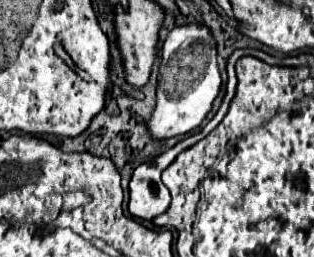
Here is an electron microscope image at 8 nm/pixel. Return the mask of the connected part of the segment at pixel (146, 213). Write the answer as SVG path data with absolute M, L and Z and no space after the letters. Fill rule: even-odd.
M224 101L224 103L222 103L218 115L216 115L208 125L204 125L204 129L202 129L200 133L182 139L180 143L176 143L176 145L170 147L168 151L160 153L158 157L154 157L154 159L150 159L150 161L146 161L146 163L142 163L142 165L138 165L138 167L134 169L132 179L130 179L130 203L128 203L128 209L130 209L130 213L132 213L134 217L140 217L140 219L154 219L156 215L162 215L162 213L168 209L168 205L170 205L170 191L166 189L166 185L164 185L162 179L160 179L162 171L174 161L174 157L176 157L178 153L182 153L184 149L192 147L192 145L198 143L200 139L204 139L204 137L218 125L218 119L222 119L222 115L226 115L226 107L224 107L224 105L228 105L228 103L230 103L230 101ZM222 109L224 109L224 111L222 111Z

